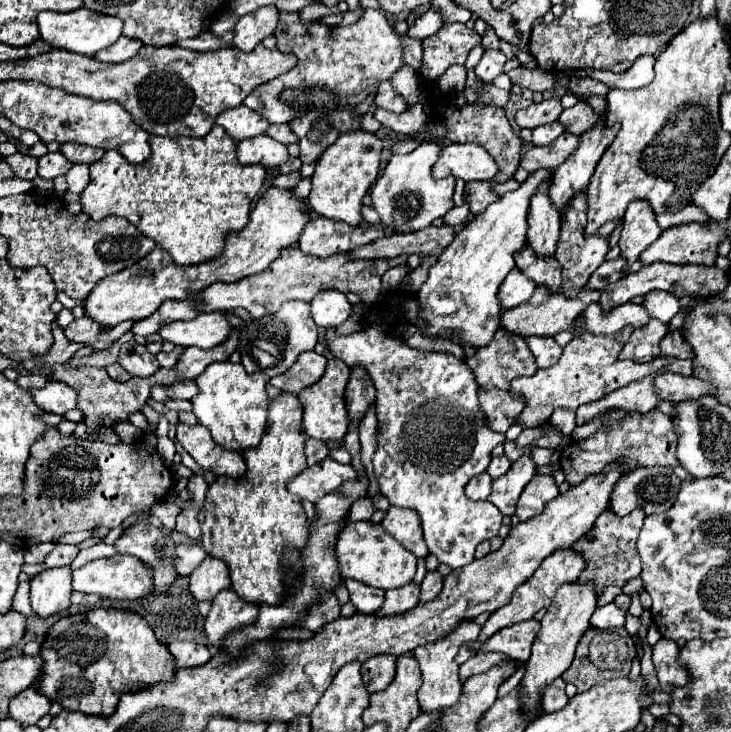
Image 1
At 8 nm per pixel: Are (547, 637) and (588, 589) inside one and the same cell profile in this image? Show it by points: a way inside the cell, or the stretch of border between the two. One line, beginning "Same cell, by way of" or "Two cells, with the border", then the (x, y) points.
Same cell, by way of (562, 634)

